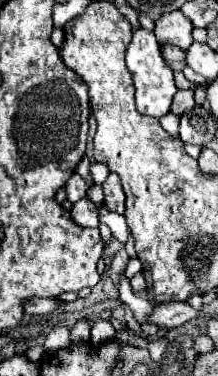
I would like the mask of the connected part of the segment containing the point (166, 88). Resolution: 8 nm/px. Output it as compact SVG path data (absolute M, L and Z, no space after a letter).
M137 29L133 33L133 39L127 47L127 69L133 75L133 83L135 83L135 103L137 103L137 111L141 115L149 115L149 117L163 117L169 113L173 95L177 93L175 87L175 79L173 79L173 71L171 67L167 67L163 55L161 55L161 45L155 39L155 33L145 31L145 29Z

